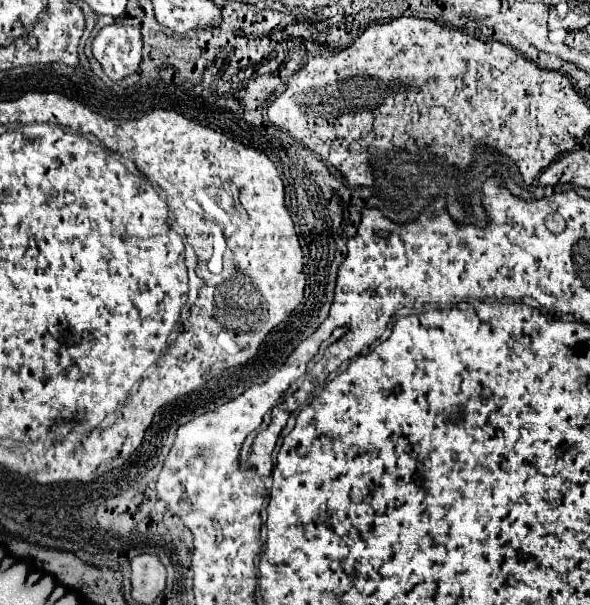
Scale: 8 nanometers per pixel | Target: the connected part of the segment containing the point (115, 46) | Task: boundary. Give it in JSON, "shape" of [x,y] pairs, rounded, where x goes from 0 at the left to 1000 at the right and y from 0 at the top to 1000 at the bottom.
{"shape":[[[178,43],[161,60],[158,73],[158,93],[171,106],[175,119],[188,132],[202,132],[208,126],[219,126],[232,119],[239,102],[239,56],[225,46],[208,43]]]}

